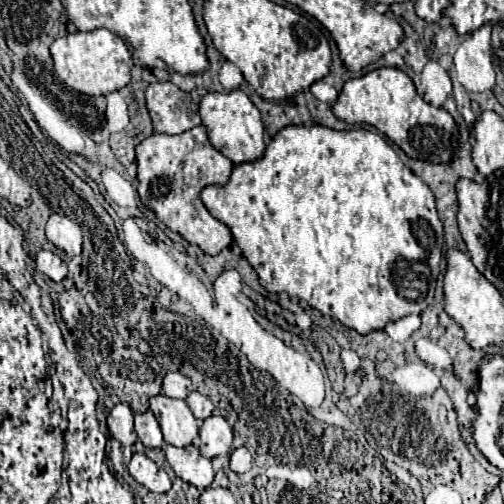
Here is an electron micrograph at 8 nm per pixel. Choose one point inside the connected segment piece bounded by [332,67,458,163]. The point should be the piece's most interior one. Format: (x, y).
(386, 98)

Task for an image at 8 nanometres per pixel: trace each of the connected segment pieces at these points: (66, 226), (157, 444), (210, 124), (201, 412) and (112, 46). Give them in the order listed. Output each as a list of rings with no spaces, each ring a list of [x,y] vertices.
[[[52,213],[46,223],[46,239],[68,257],[82,253],[82,229],[64,213]]]
[[[152,411],[134,415],[134,427],[136,427],[138,439],[144,443],[146,449],[162,449],[164,447],[160,425],[158,425]]]
[[[234,89],[230,93],[206,93],[200,99],[200,117],[208,133],[208,141],[232,163],[246,163],[262,157],[266,147],[264,123],[254,103],[240,89]]]
[[[192,391],[192,393],[186,397],[186,403],[188,403],[188,407],[192,409],[192,413],[194,413],[194,417],[196,417],[198,421],[210,417],[212,411],[214,411],[212,401],[210,401],[206,395],[198,393],[198,391]]]
[[[108,29],[96,31],[76,31],[56,39],[50,45],[50,53],[54,59],[54,73],[72,89],[86,95],[108,95],[112,91],[122,89],[130,81],[132,55],[126,43]]]

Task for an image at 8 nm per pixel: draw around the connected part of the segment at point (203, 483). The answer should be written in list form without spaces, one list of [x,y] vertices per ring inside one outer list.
[[[168,445],[164,451],[166,451],[168,465],[174,469],[174,473],[182,481],[196,485],[198,491],[204,491],[212,483],[212,479],[214,479],[212,463],[200,455],[196,445],[188,445],[182,449]]]

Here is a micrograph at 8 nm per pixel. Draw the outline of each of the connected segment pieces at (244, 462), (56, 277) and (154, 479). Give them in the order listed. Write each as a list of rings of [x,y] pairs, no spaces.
[[[238,447],[230,453],[230,469],[234,473],[246,473],[252,469],[252,455],[246,447]]]
[[[40,251],[36,255],[36,269],[40,273],[44,273],[46,277],[50,277],[52,281],[62,281],[68,275],[68,267],[66,263],[52,251]]]
[[[134,453],[128,463],[128,471],[140,485],[144,485],[146,489],[150,489],[154,493],[166,493],[172,487],[172,481],[166,475],[166,471],[162,467],[158,467],[146,455]]]

